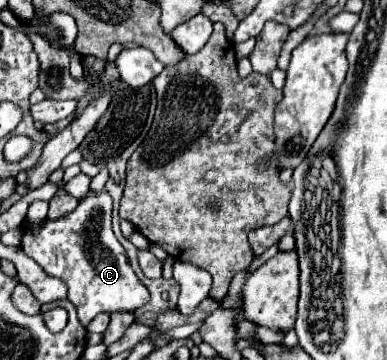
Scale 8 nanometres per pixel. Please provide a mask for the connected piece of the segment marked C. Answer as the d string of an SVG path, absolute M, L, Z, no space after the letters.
M99 191L79 199L77 207L59 219L23 223L21 249L35 259L47 275L53 275L67 285L67 297L77 307L83 327L99 313L135 311L149 301L149 289L135 275L123 245L111 229L111 207L111 195Z

